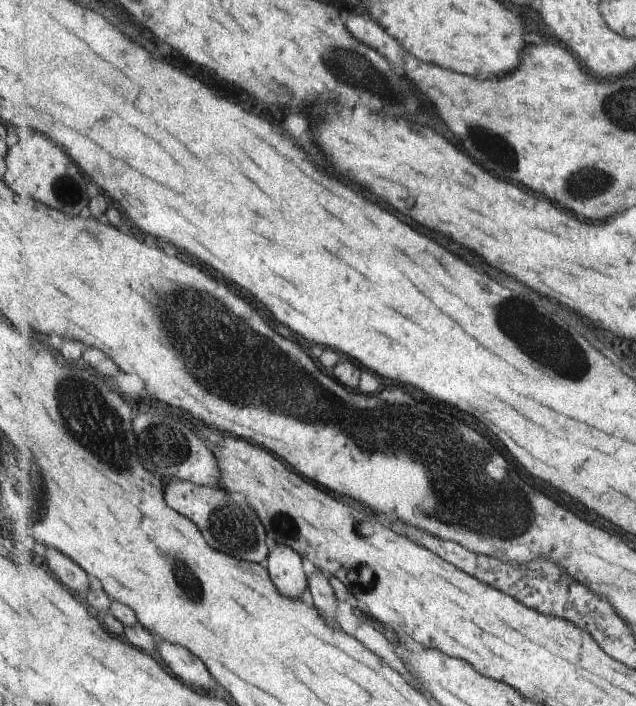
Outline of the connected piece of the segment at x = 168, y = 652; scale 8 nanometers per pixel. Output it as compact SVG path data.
M157 639L156 648L156 656L161 656L167 662L167 666L171 668L171 672L175 676L179 676L182 681L189 682L196 689L213 690L213 688L217 688L217 682L209 674L205 662L201 658L193 656L193 652L187 650L185 646Z

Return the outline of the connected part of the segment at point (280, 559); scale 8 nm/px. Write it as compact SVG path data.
M279 544L267 562L267 570L271 572L271 578L281 594L308 599L307 588L310 582L307 582L307 574L303 570L303 560L291 546Z

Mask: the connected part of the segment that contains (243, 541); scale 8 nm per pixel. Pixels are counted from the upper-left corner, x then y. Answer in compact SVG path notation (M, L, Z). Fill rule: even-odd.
M172 479L165 483L165 490L167 490L169 506L179 514L191 518L199 526L199 530L203 530L207 542L211 542L211 546L215 546L217 550L235 554L237 558L249 562L263 562L269 556L265 526L257 516L257 512L251 506L247 506L247 502L245 504L235 502L221 487L198 485L179 479Z

